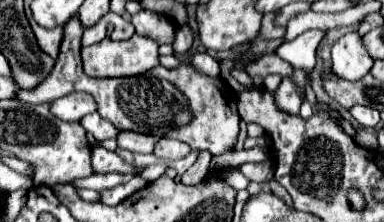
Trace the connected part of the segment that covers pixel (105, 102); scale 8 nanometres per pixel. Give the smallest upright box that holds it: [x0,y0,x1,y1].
[16,17,240,155]

